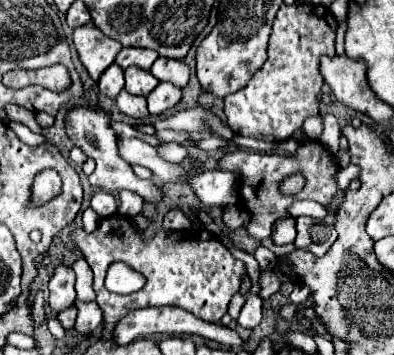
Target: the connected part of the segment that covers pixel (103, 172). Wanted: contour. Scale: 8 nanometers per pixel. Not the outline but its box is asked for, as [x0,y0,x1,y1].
[65,108,163,204]

